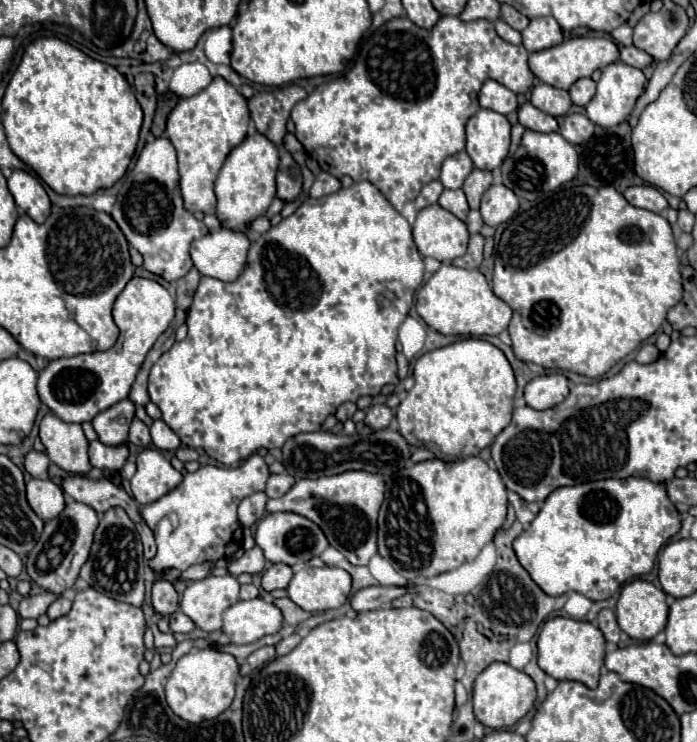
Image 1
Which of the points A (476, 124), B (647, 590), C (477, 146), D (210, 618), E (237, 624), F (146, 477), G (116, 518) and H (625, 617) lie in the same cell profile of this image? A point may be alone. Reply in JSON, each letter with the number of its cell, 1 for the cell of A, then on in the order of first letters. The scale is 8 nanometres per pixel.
{"A":1,"B":2,"C":1,"D":3,"E":4,"F":5,"G":6,"H":2}

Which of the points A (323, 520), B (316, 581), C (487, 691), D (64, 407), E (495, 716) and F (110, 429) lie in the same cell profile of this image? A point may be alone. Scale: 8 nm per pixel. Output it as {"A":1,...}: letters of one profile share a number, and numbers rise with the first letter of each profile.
{"A":1,"B":2,"C":3,"D":4,"E":3,"F":5}

